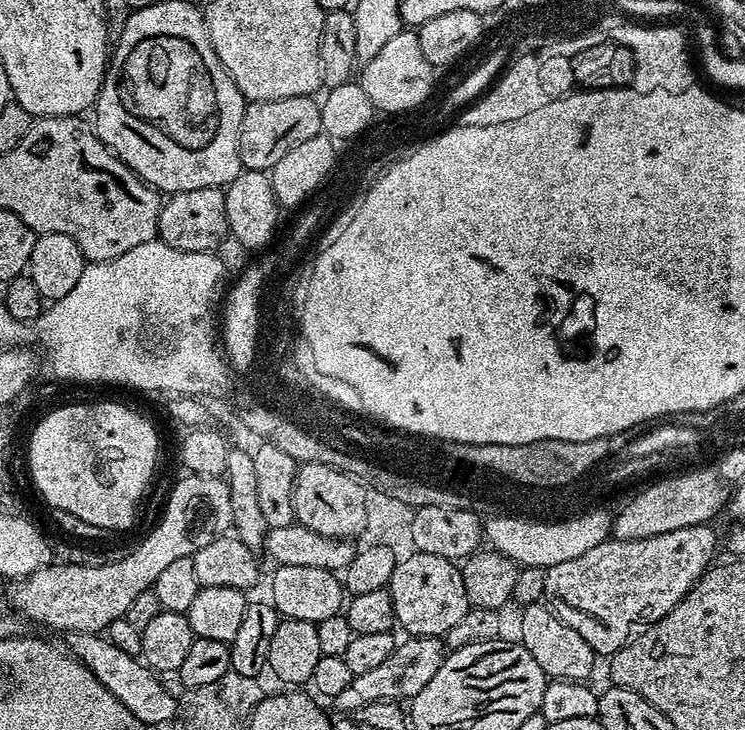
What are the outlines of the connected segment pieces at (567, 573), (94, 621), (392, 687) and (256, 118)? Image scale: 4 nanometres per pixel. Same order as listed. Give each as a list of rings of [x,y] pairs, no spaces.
[[[699,524],[698,526],[682,526],[682,530],[670,530],[670,534],[654,534],[654,538],[646,538],[645,540],[618,540],[609,538],[602,541],[598,546],[594,546],[594,550],[586,550],[586,554],[582,554],[582,558],[570,558],[570,562],[558,562],[558,566],[547,569],[544,574],[546,578],[545,593],[549,597],[553,596],[560,603],[558,606],[555,605],[554,608],[556,617],[562,622],[566,622],[566,626],[570,626],[570,630],[582,634],[582,638],[586,638],[586,642],[591,646],[593,652],[599,654],[601,657],[611,658],[619,648],[628,644],[634,634],[647,628],[648,625],[656,624],[662,618],[666,618],[666,614],[670,614],[670,610],[674,610],[674,606],[678,606],[678,602],[682,602],[682,598],[686,598],[688,591],[712,567],[714,561],[717,559],[716,536],[710,529],[711,527],[708,524]]]
[[[219,476],[184,477],[172,488],[160,521],[148,532],[148,537],[133,552],[109,564],[56,564],[34,570],[23,580],[15,581],[12,604],[21,617],[33,620],[56,632],[103,633],[110,622],[124,619],[126,610],[138,594],[155,585],[158,574],[178,558],[186,558],[202,550],[214,538],[225,535],[232,528],[230,490],[228,481]]]
[[[414,636],[404,638],[397,643],[394,654],[390,654],[390,658],[386,658],[386,662],[382,662],[375,670],[369,670],[367,674],[353,676],[350,686],[346,686],[342,693],[334,698],[334,704],[340,708],[339,711],[350,714],[354,709],[360,709],[367,704],[373,704],[379,700],[389,702],[404,702],[409,698],[416,696],[418,690],[422,690],[422,686],[426,686],[426,682],[430,682],[430,678],[434,678],[434,674],[438,674],[438,666],[442,666],[446,655],[446,645],[439,636]]]
[[[295,96],[294,98],[278,98],[277,100],[253,100],[245,103],[242,114],[242,126],[238,130],[238,158],[241,169],[268,172],[281,158],[294,150],[294,146],[306,142],[306,138],[321,135],[320,105],[312,96]]]

